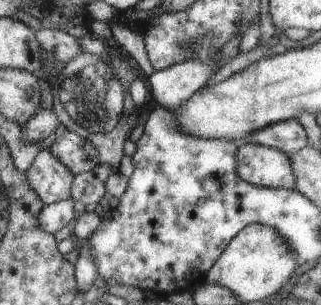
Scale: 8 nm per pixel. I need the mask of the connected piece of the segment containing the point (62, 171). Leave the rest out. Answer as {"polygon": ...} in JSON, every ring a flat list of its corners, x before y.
{"polygon":[[48,149,39,151,25,172,28,182,45,204,69,198,72,172]]}

